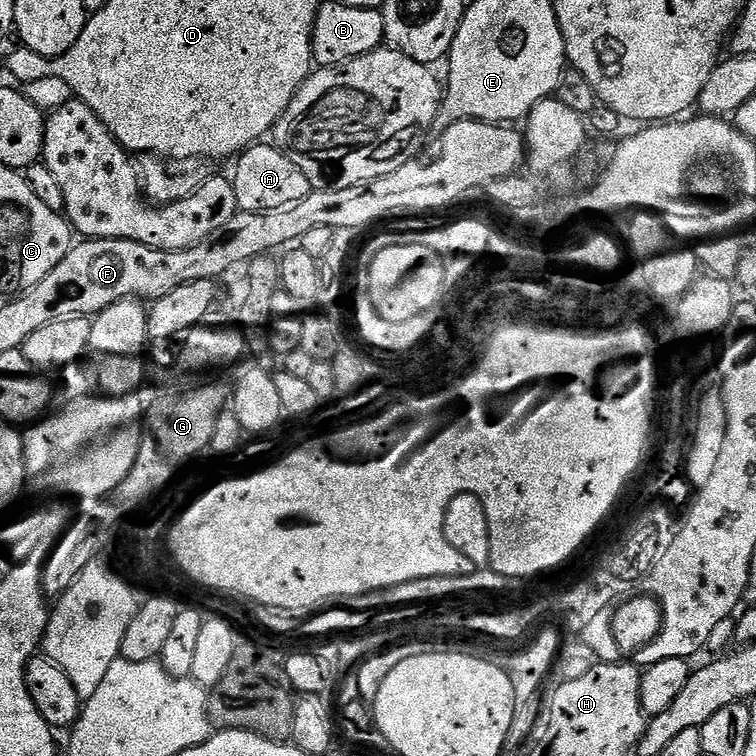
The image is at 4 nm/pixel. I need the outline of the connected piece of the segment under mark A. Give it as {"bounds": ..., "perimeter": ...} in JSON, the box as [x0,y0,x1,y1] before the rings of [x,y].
{"bounds":[230,142,312,212],"perimeter":[[[257,142],[251,148],[244,149],[235,161],[236,173],[230,179],[236,195],[236,207],[241,212],[257,212],[258,210],[278,210],[278,206],[287,206],[290,202],[298,202],[298,198],[306,198],[312,192],[312,183],[290,162],[283,150],[272,142]]]}

